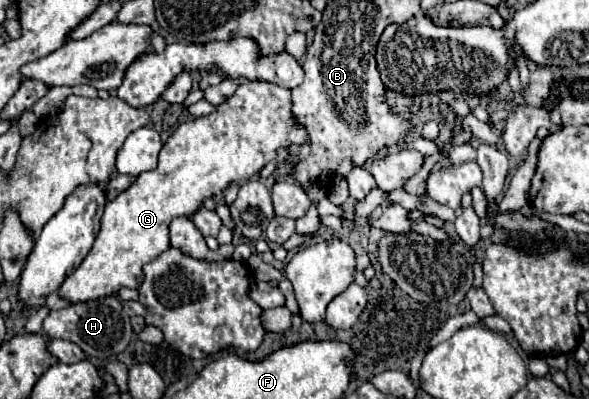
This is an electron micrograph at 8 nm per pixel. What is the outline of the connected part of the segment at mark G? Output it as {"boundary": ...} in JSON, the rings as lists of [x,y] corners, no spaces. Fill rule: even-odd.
{"boundary":[[[242,79],[238,91],[230,99],[226,99],[226,103],[218,105],[216,113],[182,123],[176,129],[176,133],[164,143],[158,155],[158,167],[154,171],[138,175],[136,183],[130,189],[126,189],[122,195],[118,195],[114,201],[106,205],[102,221],[100,221],[100,233],[94,241],[92,251],[84,257],[78,269],[66,277],[66,281],[56,293],[74,305],[74,303],[84,303],[84,301],[94,301],[100,297],[116,295],[120,287],[136,289],[144,279],[142,267],[154,261],[162,251],[170,247],[168,225],[174,217],[180,217],[180,215],[190,217],[196,209],[202,207],[202,199],[222,193],[232,181],[248,179],[254,173],[258,173],[268,161],[276,157],[278,147],[288,147],[290,143],[302,145],[306,143],[306,139],[308,139],[306,131],[296,127],[294,117],[290,115],[288,89],[278,87],[274,83]]]}

